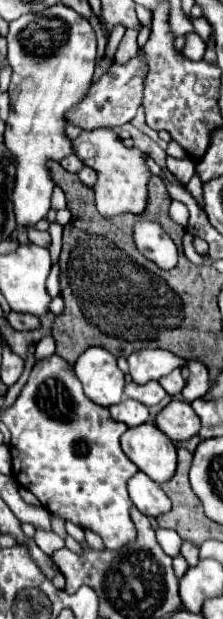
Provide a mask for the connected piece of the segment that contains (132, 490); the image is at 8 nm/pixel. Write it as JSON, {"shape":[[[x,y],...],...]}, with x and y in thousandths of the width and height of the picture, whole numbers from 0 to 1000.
{"shape":[[[632,761],[570,777],[570,790],[605,819],[659,835],[704,835],[767,822],[767,809],[731,796],[713,780],[695,780]]]}

